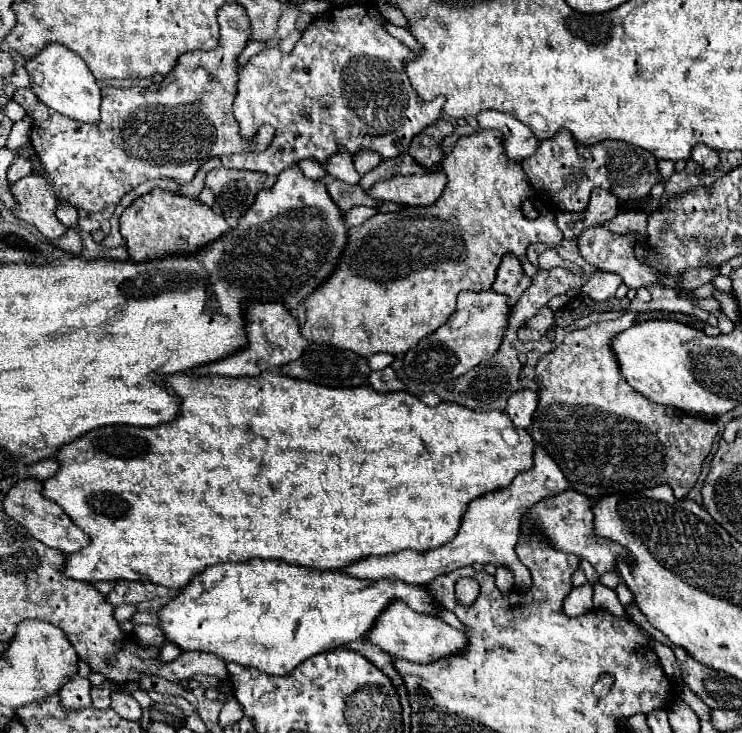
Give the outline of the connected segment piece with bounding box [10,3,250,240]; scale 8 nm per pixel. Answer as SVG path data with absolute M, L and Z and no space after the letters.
M226 3L218 9L218 23L220 23L220 45L210 51L188 51L178 59L174 71L156 87L152 89L114 89L102 87L102 103L100 103L100 121L98 123L82 123L72 121L54 109L46 107L32 89L18 89L12 99L20 103L26 115L32 119L30 129L30 143L46 167L48 177L38 177L30 174L14 183L10 183L10 193L16 199L16 207L12 213L18 219L32 223L46 239L55 240L67 232L67 227L56 219L54 209L58 199L68 201L76 209L84 211L102 211L110 205L116 205L124 193L138 187L146 179L156 177L172 177L178 183L192 181L194 173L206 159L222 157L228 153L244 153L248 143L240 137L238 121L232 113L232 103L236 95L238 83L238 57L244 51L246 43L250 41L250 19L246 11L238 3Z

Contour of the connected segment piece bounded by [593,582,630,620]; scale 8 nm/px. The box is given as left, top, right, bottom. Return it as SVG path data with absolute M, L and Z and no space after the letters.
M600 582L593 586L593 604L594 608L607 609L618 617L624 617L630 620L625 608L619 602L614 590L602 585Z

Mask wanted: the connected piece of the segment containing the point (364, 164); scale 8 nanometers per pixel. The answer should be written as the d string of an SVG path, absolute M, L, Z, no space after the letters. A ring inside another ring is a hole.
M358 149L354 153L354 167L360 175L368 173L382 161L381 156L378 153L374 153L372 149Z

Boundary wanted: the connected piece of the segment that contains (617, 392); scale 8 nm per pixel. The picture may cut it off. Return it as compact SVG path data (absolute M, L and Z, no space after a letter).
M630 311L614 321L592 323L586 329L576 329L568 333L552 353L538 361L538 407L532 417L530 435L538 445L544 445L550 457L560 465L570 487L592 499L600 499L616 491L642 491L656 487L658 483L668 483L674 489L674 495L682 499L694 487L702 469L702 461L710 453L714 437L718 435L718 427L714 421L692 417L674 407L652 403L630 389L626 381L622 381L618 363L614 361L608 345L610 339L622 329L630 327L634 319L636 313Z

